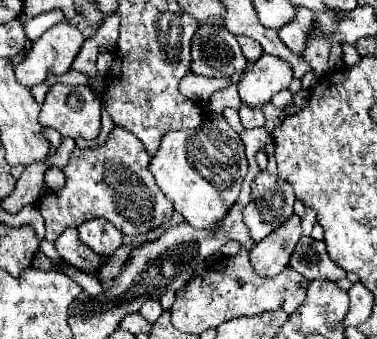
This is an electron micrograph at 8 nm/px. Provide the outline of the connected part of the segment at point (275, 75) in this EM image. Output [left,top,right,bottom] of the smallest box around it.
[237,54,293,108]

